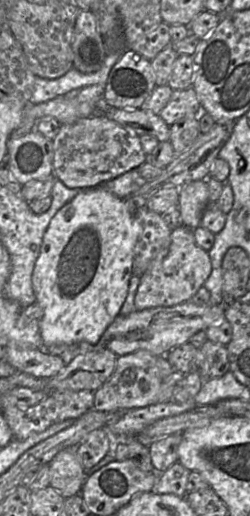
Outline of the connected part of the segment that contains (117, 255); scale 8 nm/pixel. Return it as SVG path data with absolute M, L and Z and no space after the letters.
M102 186L84 189L60 208L46 229L32 273L36 302L43 309L39 322L46 347L79 342L96 344L108 326L120 314L127 296L132 265L141 224L129 199L115 196Z

